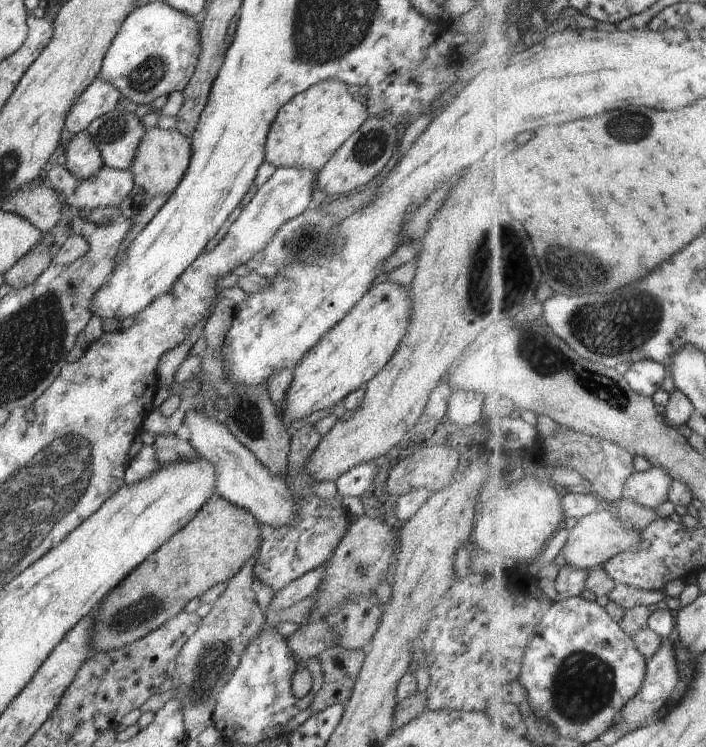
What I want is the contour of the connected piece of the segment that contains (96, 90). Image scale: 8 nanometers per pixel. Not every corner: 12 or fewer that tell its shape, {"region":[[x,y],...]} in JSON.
{"region":[[94,79],[66,114],[70,137],[116,111],[121,97]]}

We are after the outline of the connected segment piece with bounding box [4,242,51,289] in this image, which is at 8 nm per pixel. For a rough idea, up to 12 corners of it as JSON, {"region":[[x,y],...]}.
{"region":[[38,242],[4,273],[14,289],[28,286],[51,265]]}

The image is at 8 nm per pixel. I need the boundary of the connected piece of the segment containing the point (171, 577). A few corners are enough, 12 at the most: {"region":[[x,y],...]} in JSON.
{"region":[[212,498],[99,602],[94,651],[232,580],[262,539]]}

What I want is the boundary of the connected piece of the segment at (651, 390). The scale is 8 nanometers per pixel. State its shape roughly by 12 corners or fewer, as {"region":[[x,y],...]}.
{"region":[[655,360],[624,374],[638,394],[655,397],[670,369]]}

